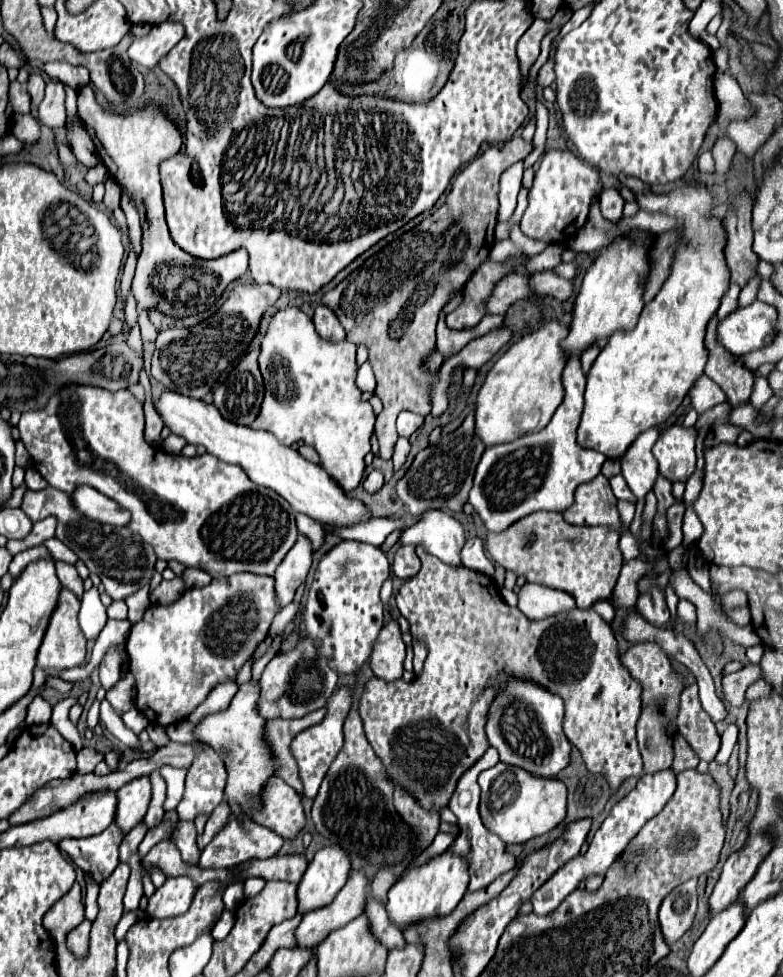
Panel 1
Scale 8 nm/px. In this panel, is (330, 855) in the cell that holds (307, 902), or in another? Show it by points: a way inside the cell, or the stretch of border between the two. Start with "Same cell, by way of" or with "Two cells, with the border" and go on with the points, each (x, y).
Same cell, by way of (325, 880)

